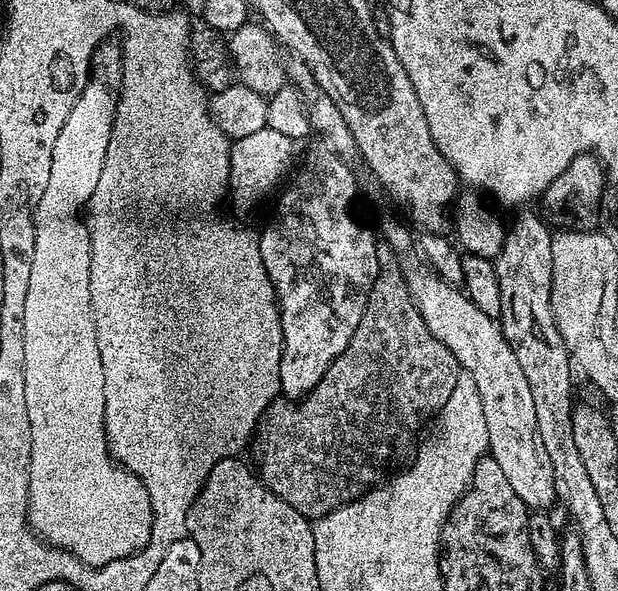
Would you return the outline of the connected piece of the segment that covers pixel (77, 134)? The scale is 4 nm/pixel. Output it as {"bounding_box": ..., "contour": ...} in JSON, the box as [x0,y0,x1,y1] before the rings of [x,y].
{"bounding_box":[26,41,154,569],"contour":[[[105,41],[92,55],[88,84],[78,101],[74,101],[74,109],[70,109],[66,121],[62,121],[58,137],[54,137],[50,178],[34,213],[34,257],[30,263],[30,289],[26,293],[26,413],[30,417],[28,526],[45,543],[69,551],[80,559],[76,561],[93,569],[128,559],[144,550],[154,525],[146,485],[121,467],[108,451],[104,428],[106,377],[102,377],[102,357],[98,353],[90,305],[90,233],[84,214],[106,160],[122,81],[121,44]]]}

